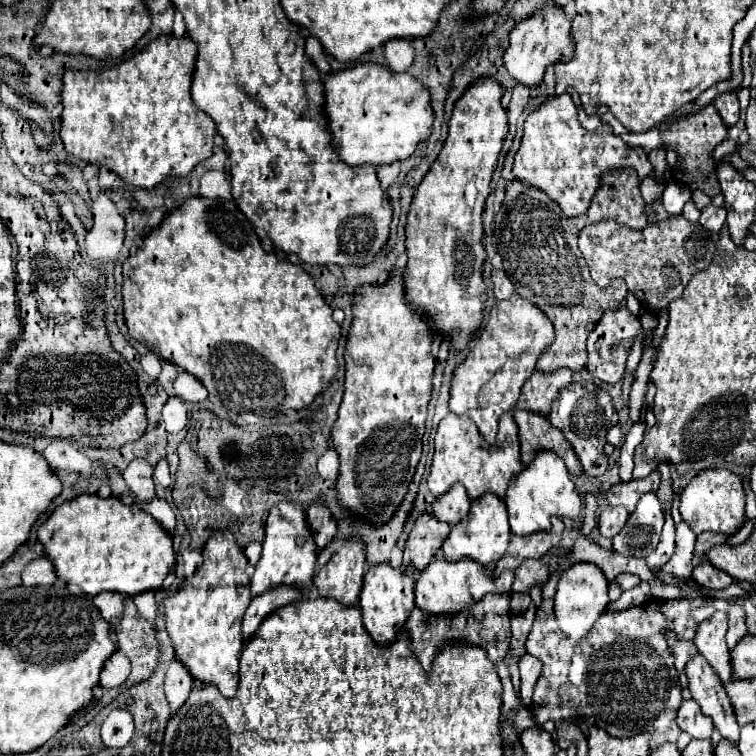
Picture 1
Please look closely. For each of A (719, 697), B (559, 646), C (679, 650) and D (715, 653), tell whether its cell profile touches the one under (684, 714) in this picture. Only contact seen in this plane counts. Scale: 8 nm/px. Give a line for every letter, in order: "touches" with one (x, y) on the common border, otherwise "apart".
A: touches (702, 712)
B: touches (675, 717)
C: apart
D: apart

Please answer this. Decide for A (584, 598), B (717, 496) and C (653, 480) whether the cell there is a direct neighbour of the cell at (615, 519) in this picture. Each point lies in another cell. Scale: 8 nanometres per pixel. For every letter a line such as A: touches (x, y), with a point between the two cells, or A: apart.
A: apart
B: apart
C: touches (619, 505)

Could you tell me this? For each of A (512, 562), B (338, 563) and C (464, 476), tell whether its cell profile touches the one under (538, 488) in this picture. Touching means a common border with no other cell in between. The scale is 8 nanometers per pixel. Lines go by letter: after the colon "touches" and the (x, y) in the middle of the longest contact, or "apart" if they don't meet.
A: touches (532, 533)
B: apart
C: touches (511, 481)

